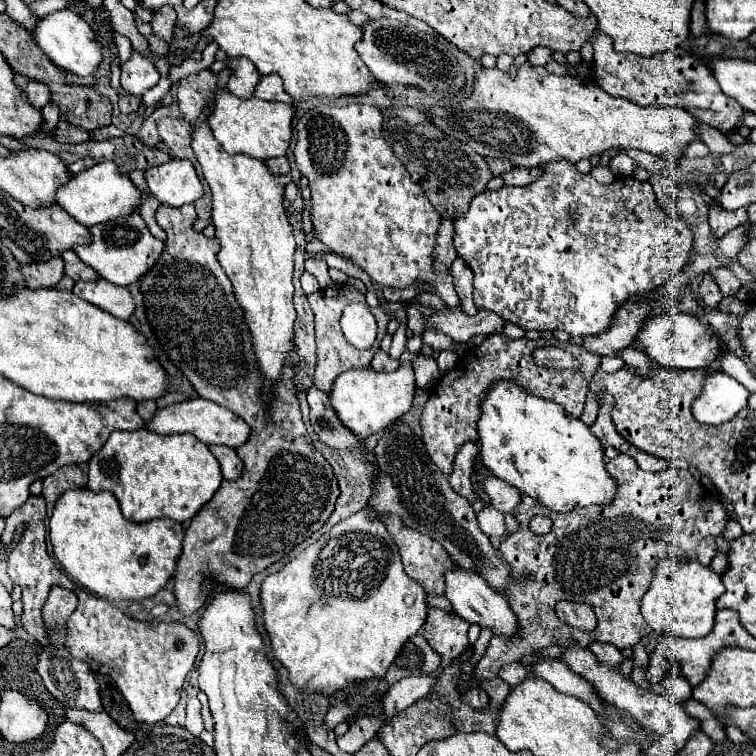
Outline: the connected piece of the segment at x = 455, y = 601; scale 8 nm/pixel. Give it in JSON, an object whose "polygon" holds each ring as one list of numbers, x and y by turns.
{"polygon":[[454,567,450,571,444,573,446,579,446,589,444,589,444,597,452,603,454,613,460,615,462,619,470,621,470,623,478,623,480,627,490,627,494,633,500,635,512,635,512,631,516,631,516,615,512,613,510,605,504,601,504,597,500,593,496,593,492,587,488,587,488,583,484,583,484,579,480,575,476,575,476,571,468,571,464,567]]}

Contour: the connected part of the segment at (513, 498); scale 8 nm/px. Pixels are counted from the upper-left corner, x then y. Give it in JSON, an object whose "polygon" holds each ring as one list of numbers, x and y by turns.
{"polygon":[[478,465,476,471,484,477,482,479,482,487,484,487,484,493,490,497,490,505,496,507,498,511,506,511,506,513,512,513,514,507,520,503,520,491,508,483,504,483,502,479,496,479,494,475,488,475,488,471]]}

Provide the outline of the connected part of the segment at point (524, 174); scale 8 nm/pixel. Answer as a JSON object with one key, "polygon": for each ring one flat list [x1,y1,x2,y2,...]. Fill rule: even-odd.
{"polygon":[[514,167,512,171,508,171,508,173,500,175,500,177,504,179,504,185,528,185,528,183,536,181,540,173,542,173,540,167,534,167,534,169,530,169,530,167]]}

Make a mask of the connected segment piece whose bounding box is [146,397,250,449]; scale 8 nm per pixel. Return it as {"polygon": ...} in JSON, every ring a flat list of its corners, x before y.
{"polygon":[[194,397,194,399,182,401,182,403,174,403,170,407,156,409,154,417,146,423,146,429,154,431,154,433,162,433,162,435,192,433,206,445,226,445,226,447,234,447,234,449,244,445,248,435,250,435,250,427,244,419,240,419,232,411,220,407,218,403,212,403,208,399,202,399,202,397]]}

